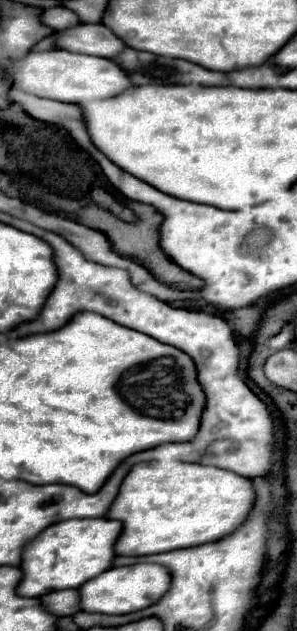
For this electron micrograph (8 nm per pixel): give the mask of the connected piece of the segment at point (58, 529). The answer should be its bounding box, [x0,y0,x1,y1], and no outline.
[21,519,123,597]

